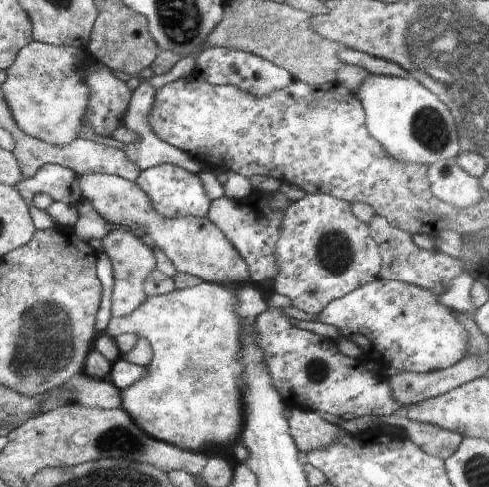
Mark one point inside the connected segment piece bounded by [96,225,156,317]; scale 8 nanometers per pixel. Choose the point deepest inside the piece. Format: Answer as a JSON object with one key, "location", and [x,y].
{"location":[132,259]}

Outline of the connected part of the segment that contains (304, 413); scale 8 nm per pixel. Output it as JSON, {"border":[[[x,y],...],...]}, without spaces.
{"border":[[[291,407],[290,411],[290,436],[294,438],[294,444],[302,455],[316,448],[326,448],[332,440],[342,436],[342,429],[324,420],[317,411],[297,407]]]}

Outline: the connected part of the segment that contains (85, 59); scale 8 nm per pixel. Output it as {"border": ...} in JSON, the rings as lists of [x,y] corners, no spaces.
{"border":[[[34,40],[18,52],[14,64],[6,69],[7,78],[1,86],[12,118],[24,134],[52,146],[78,139],[82,116],[90,100],[90,88],[84,80],[84,67],[89,61],[97,64],[86,48],[54,46]]]}

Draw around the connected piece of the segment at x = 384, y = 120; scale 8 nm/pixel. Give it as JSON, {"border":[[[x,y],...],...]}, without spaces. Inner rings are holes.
{"border":[[[369,73],[368,78],[360,84],[356,96],[364,109],[370,136],[392,158],[404,164],[424,164],[429,167],[440,160],[456,159],[462,151],[456,122],[450,110],[416,79]]]}

